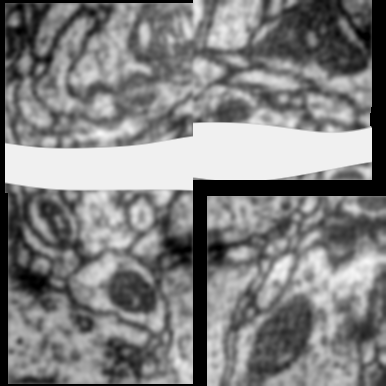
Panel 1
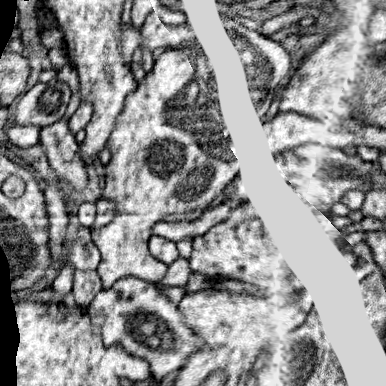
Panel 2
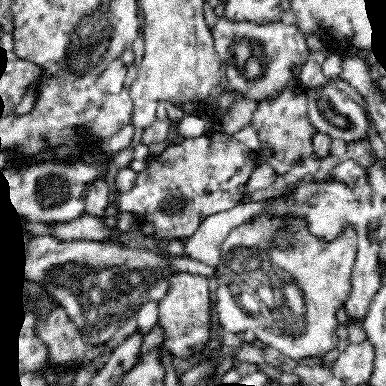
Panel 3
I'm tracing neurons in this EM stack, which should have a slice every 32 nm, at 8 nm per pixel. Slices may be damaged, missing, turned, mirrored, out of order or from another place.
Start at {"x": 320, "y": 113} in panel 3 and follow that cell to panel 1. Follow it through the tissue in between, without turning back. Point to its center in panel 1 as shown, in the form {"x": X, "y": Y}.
{"x": 52, "y": 220}

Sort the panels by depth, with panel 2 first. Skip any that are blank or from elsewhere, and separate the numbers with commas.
2, 1, 3

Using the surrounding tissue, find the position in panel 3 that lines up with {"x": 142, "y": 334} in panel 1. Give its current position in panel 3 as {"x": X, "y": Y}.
{"x": 234, "y": 12}

